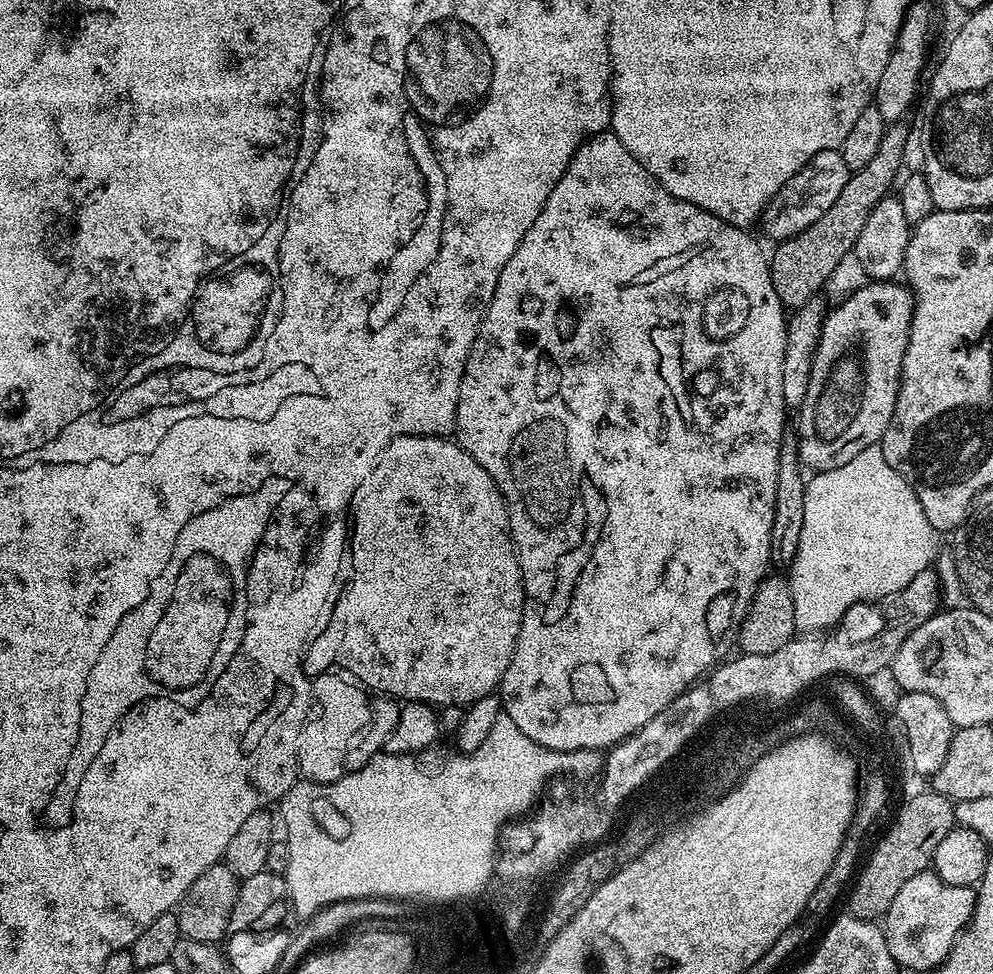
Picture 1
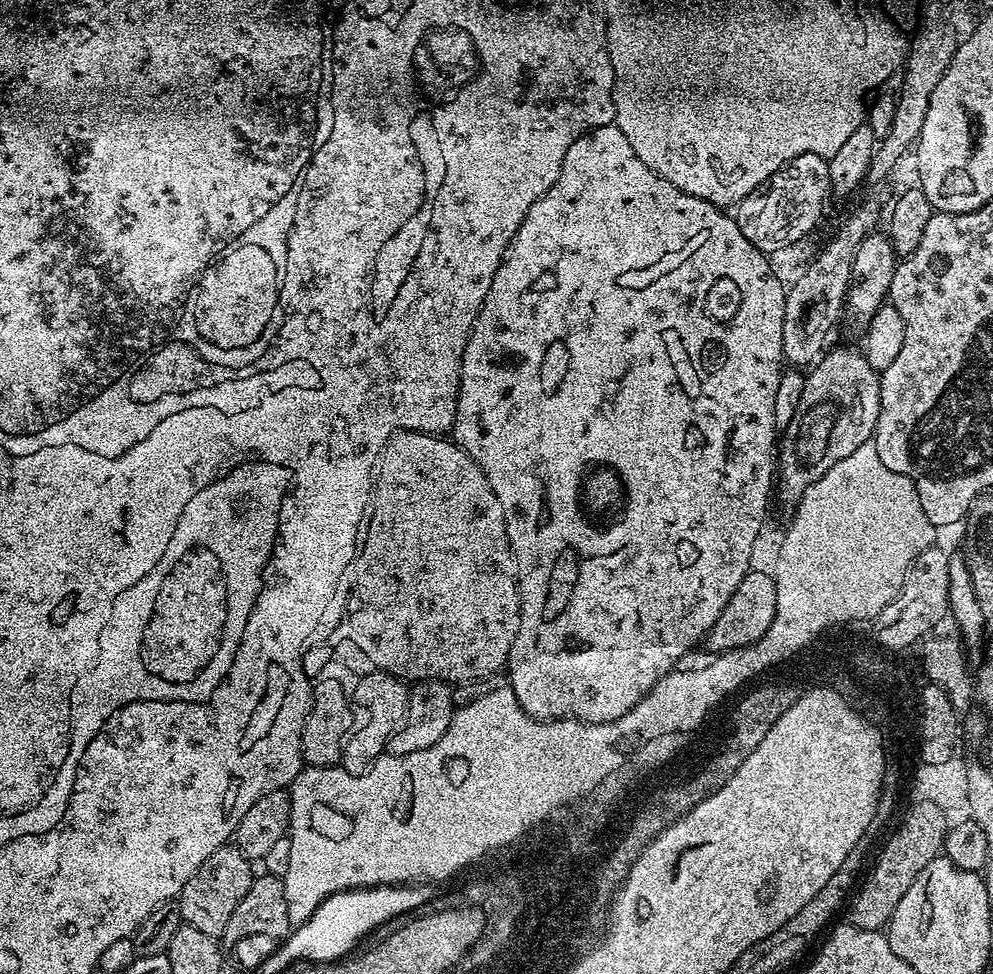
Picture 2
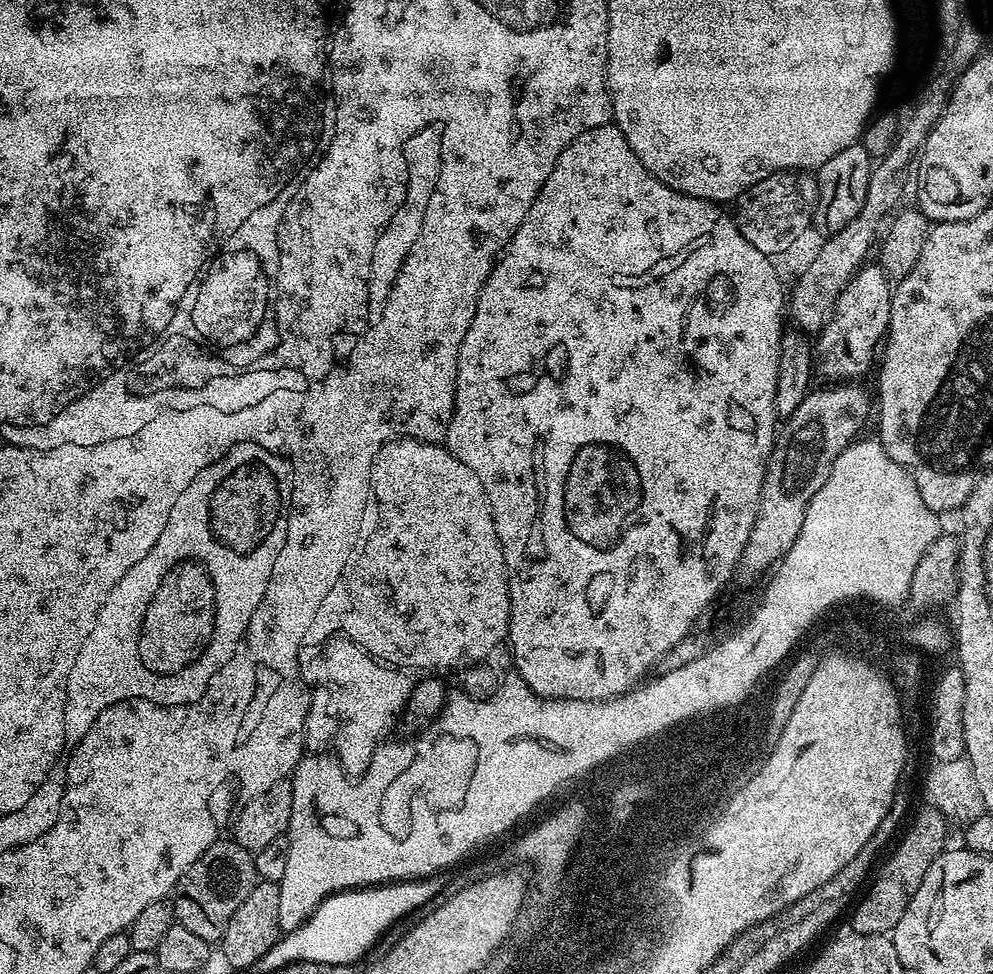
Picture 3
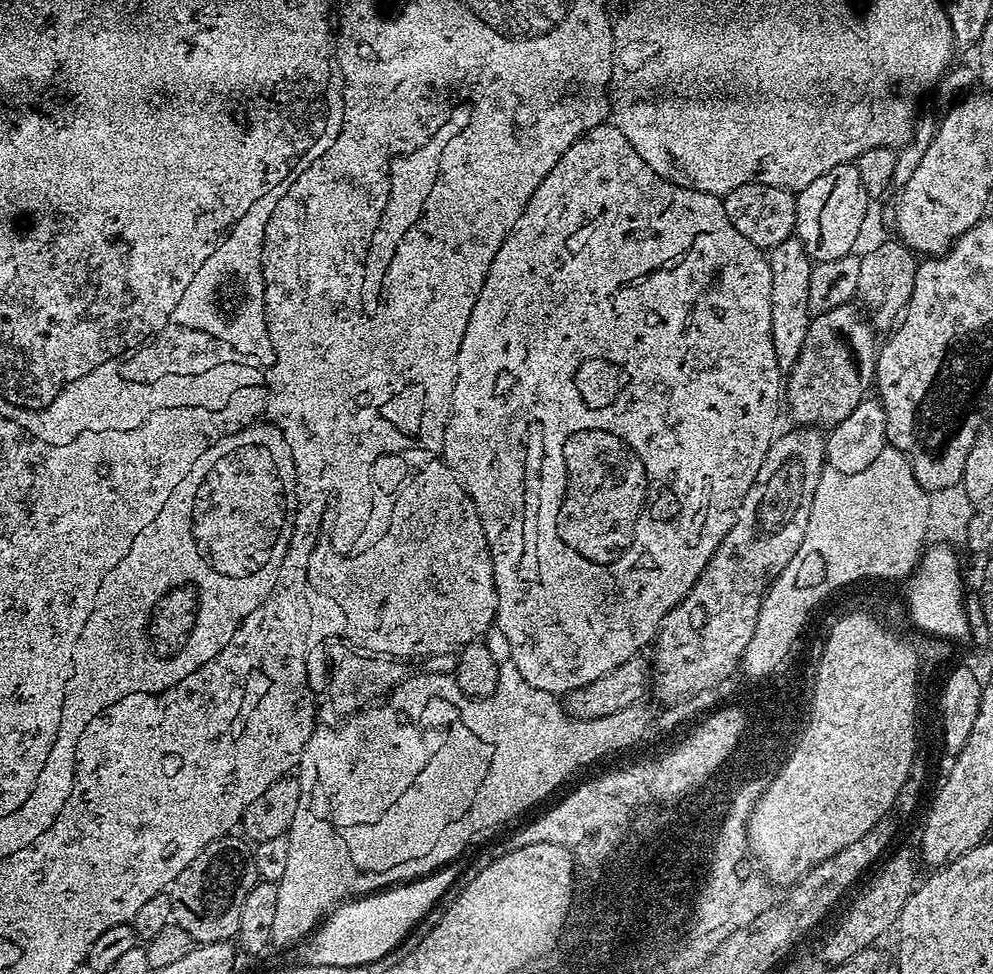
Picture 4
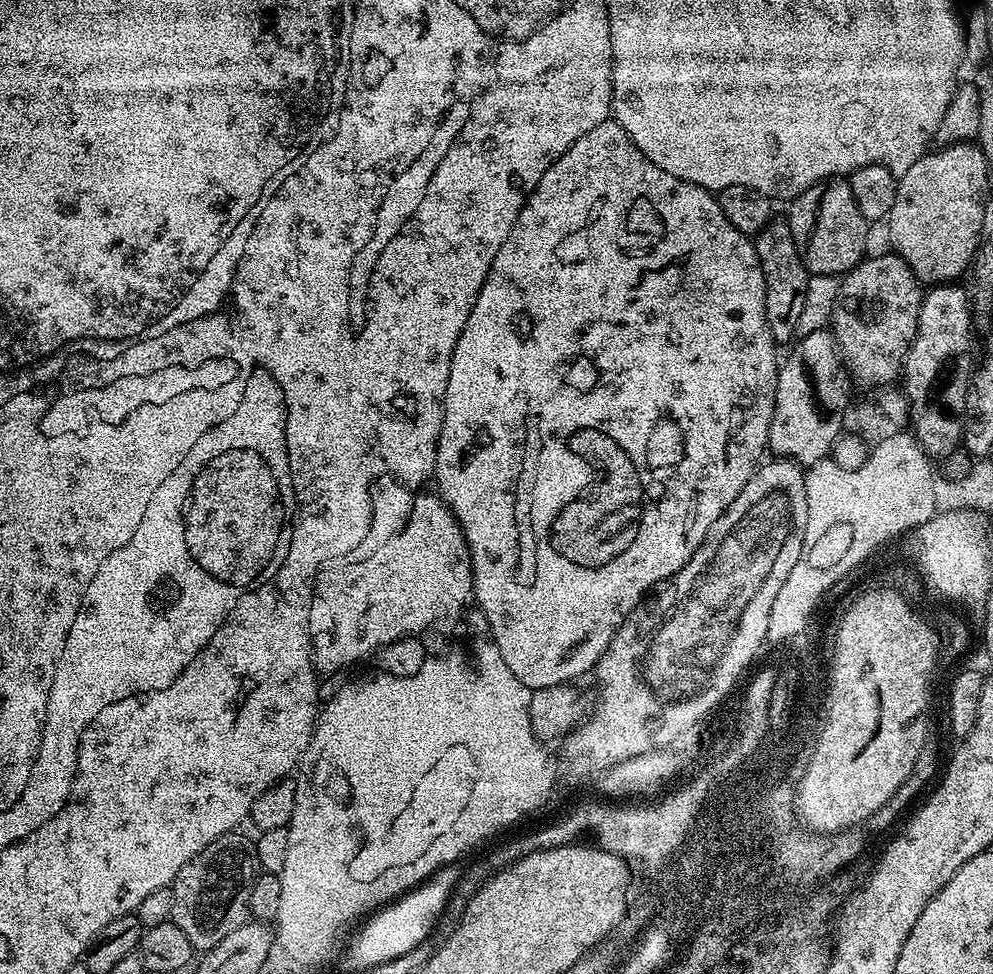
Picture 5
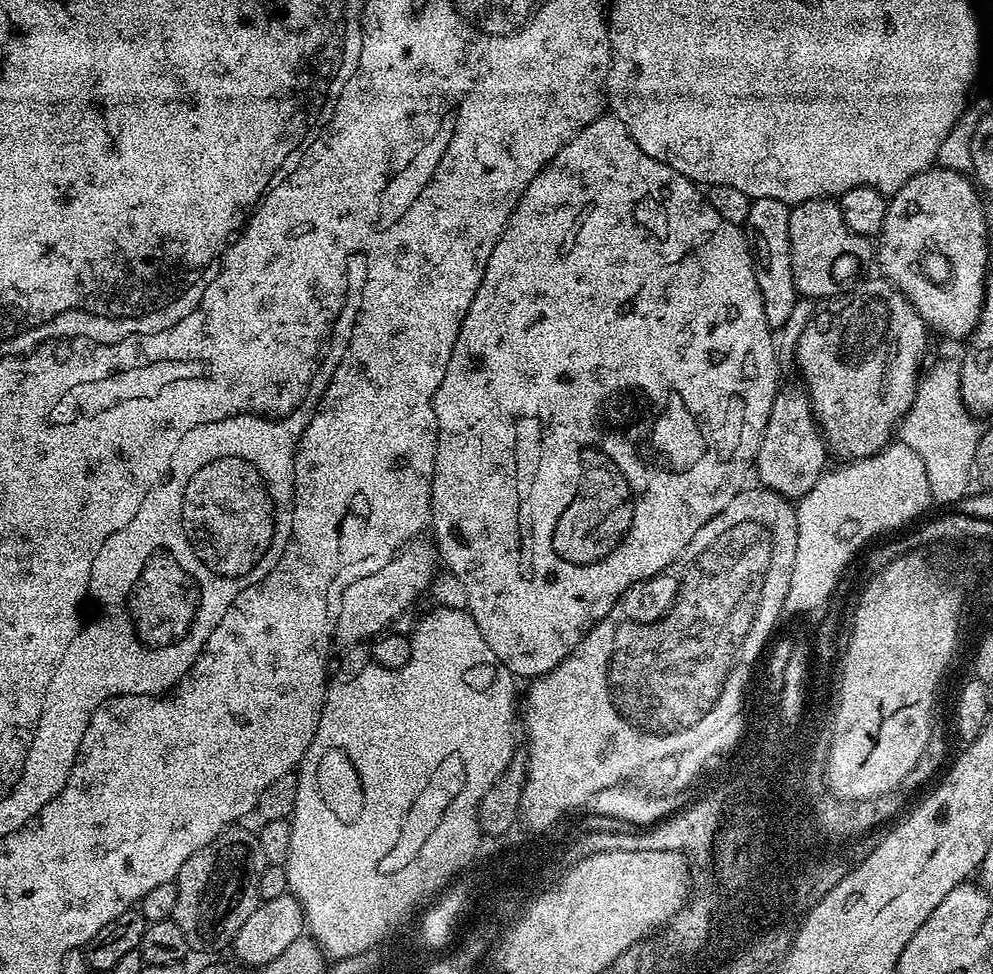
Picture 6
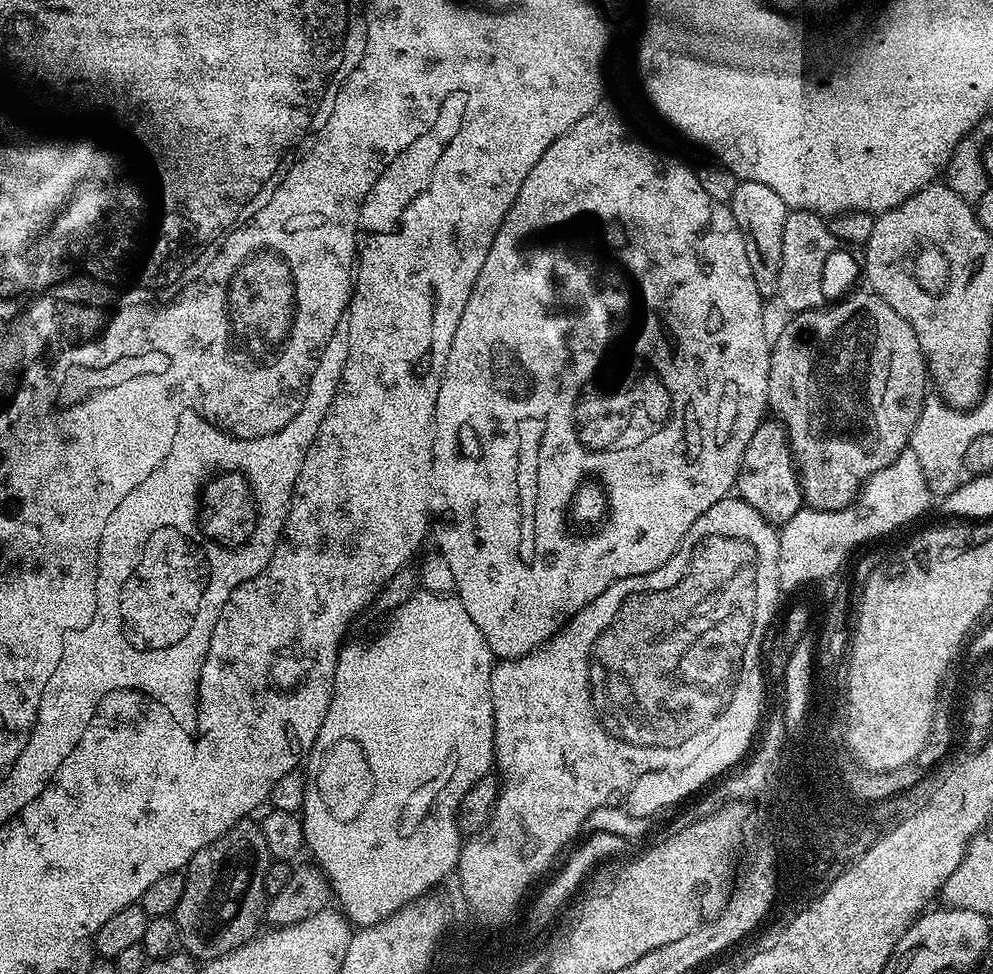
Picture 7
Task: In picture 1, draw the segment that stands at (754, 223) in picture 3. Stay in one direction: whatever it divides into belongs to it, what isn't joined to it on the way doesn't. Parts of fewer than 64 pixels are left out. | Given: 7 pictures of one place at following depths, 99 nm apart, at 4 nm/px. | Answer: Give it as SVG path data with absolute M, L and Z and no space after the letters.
M840 148L822 150L814 154L808 165L798 170L798 174L791 176L782 186L782 190L778 190L778 194L768 201L762 213L765 234L772 239L772 242L789 240L802 230L806 230L806 226L818 222L818 218L822 218L822 214L826 214L830 206L834 206L838 194L842 194L842 186L846 186L849 175L850 170L846 166L846 158Z

